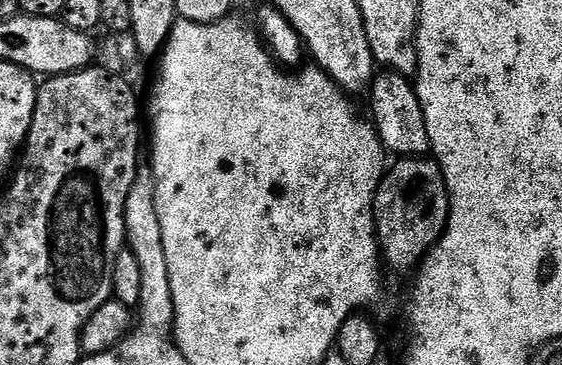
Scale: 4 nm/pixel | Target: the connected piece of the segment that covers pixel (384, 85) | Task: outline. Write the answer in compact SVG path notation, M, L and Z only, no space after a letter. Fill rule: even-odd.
M380 70L371 80L369 100L371 99L370 122L379 139L383 142L384 152L395 157L423 157L430 152L429 125L425 125L425 109L421 109L419 92L410 78L396 71Z

